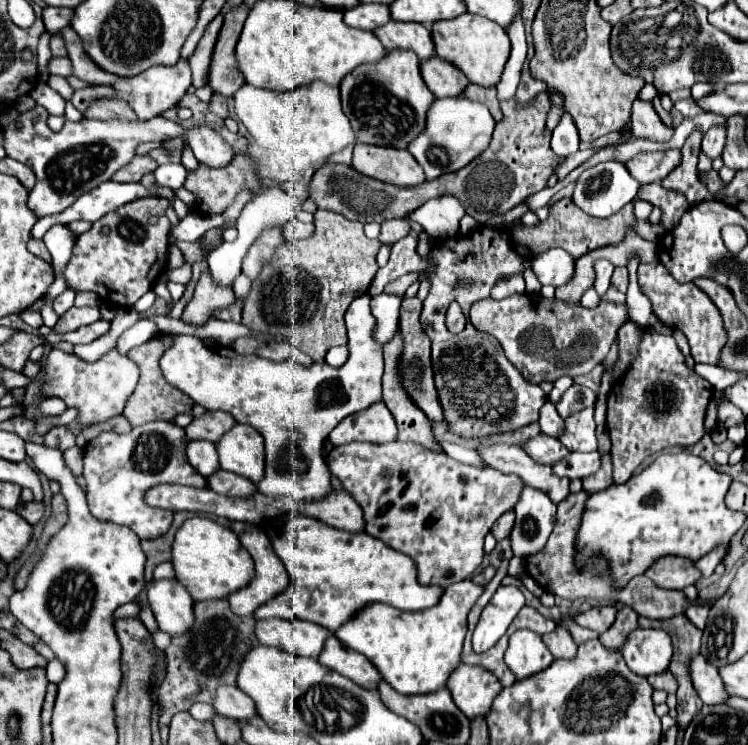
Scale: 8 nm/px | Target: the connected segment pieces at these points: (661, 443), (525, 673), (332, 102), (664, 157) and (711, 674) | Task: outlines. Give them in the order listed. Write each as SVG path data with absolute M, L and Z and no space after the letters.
M647 329L643 333L639 357L635 359L631 369L611 387L607 395L607 429L613 443L613 481L625 483L633 475L633 471L643 463L643 459L655 451L661 451L669 445L687 447L697 443L703 437L703 417L711 395L711 383L685 365L685 357L679 351L675 339L669 335L661 335L653 329Z
M515 631L509 639L509 647L505 651L505 665L513 671L515 679L531 677L553 663L553 655L541 641L537 633L531 631Z
M313 81L285 93L243 85L233 99L239 121L247 127L257 145L271 151L287 175L299 177L309 165L325 163L333 153L355 143L349 119L341 109L339 89L323 81Z
M667 149L667 151L653 151L653 153L639 153L627 163L627 169L641 185L659 183L663 181L677 165L681 165L681 151Z
M697 655L691 663L691 677L697 695L705 705L723 705L727 703L729 695L723 687L719 669L709 665L701 655Z

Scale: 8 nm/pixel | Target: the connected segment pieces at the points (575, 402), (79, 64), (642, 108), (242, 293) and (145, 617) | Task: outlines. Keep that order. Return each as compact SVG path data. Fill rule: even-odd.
M573 383L573 385L563 393L561 401L559 401L555 407L557 407L559 415L565 419L565 417L569 417L569 415L573 415L573 413L577 413L577 411L581 411L581 409L593 405L595 401L597 401L597 395L595 395L589 387Z
M65 27L61 29L61 35L65 39L68 58L73 63L73 75L91 83L91 85L113 85L117 83L119 77L113 77L113 73L105 73L105 69L97 69L97 65L93 65L89 61L89 57L85 57L83 49L81 49L81 39L77 37L77 33L73 33L73 29Z
M639 99L633 103L631 129L633 129L635 137L657 141L657 143L667 143L673 135L673 129L669 129L667 125L661 123L653 105L645 103L645 101L639 101Z
M241 273L241 275L235 279L235 283L233 283L233 291L235 291L237 299L239 299L239 301L245 301L245 297L249 295L249 289L251 289L251 281Z
M140 604L141 605L141 613L139 614L139 618L143 622L143 624L146 626L148 631L153 634L157 629L158 625L155 620L155 617L147 604Z

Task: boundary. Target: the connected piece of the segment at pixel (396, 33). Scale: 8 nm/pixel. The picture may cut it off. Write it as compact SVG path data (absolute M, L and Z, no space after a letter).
M389 21L389 25L383 25L375 31L379 41L385 45L385 49L407 49L417 53L421 61L427 61L429 57L435 57L435 45L431 31L421 23L399 23Z

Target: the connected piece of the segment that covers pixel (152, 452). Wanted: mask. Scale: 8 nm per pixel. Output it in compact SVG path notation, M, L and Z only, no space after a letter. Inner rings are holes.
M153 421L133 427L129 433L107 431L95 437L85 447L85 469L87 481L87 503L91 513L101 521L115 521L131 527L139 539L153 539L167 533L173 513L147 507L143 493L159 483L179 483L191 487L205 487L207 481L201 477L189 461L185 461L187 437L183 427L171 421Z

